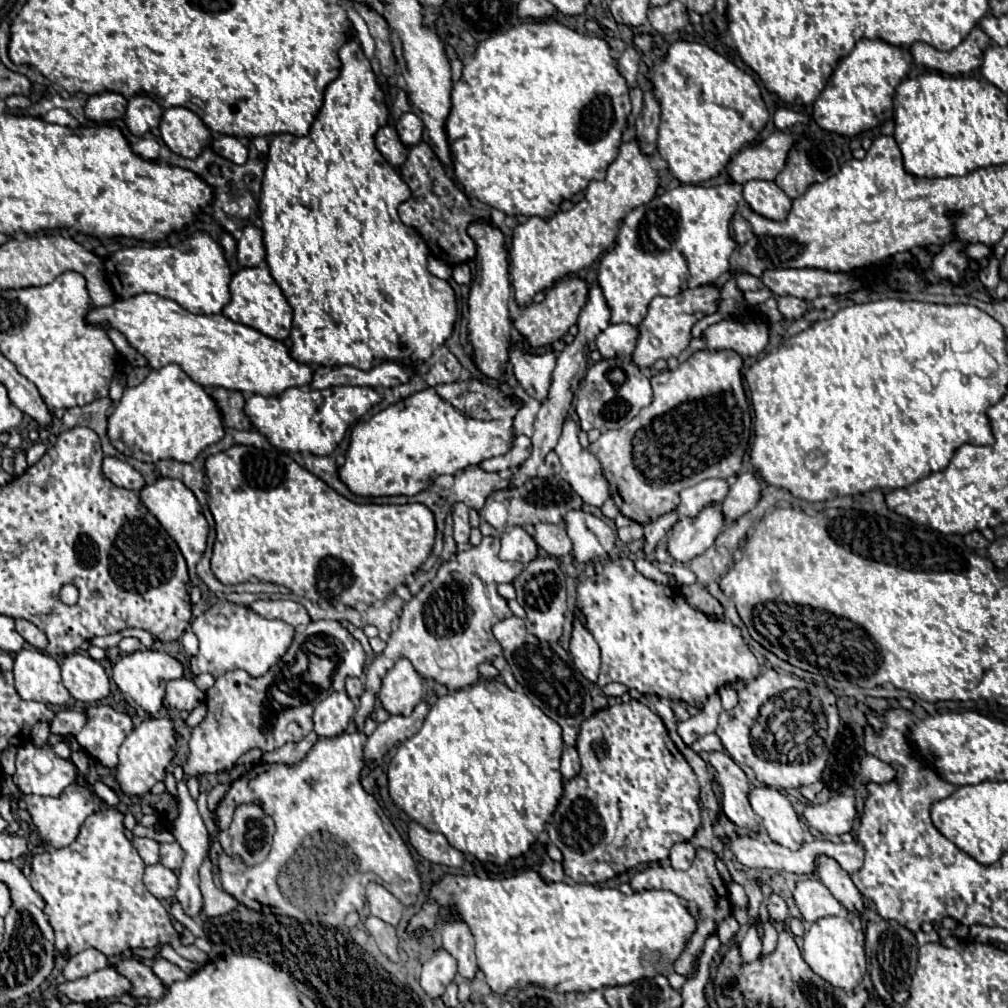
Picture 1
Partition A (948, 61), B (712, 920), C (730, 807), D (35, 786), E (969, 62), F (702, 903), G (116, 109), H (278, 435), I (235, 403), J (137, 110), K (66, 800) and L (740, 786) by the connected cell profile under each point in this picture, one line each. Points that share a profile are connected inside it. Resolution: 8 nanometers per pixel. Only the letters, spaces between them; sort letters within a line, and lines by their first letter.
A E
B F
C L
D
G
H
I
J
K

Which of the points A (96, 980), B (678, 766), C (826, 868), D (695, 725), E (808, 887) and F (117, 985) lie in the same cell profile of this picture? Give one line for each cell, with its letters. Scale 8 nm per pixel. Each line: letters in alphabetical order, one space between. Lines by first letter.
A F
B
C
D
E

